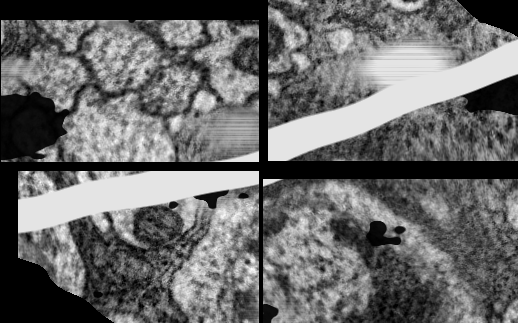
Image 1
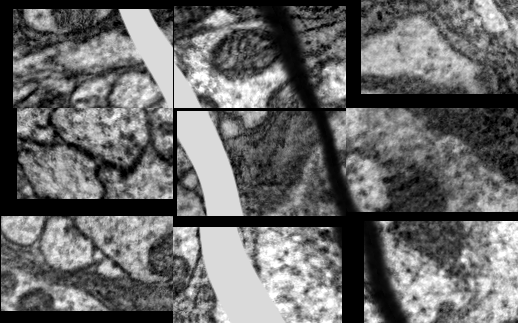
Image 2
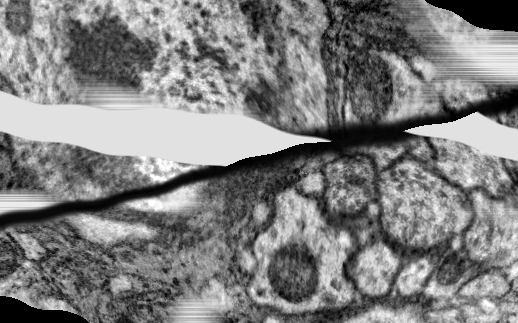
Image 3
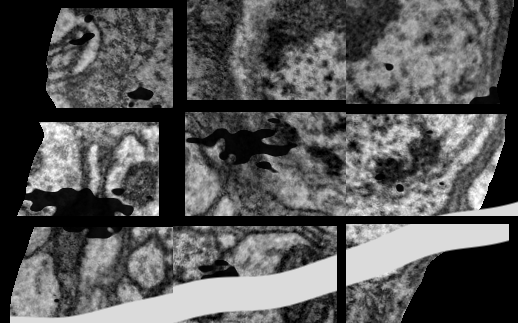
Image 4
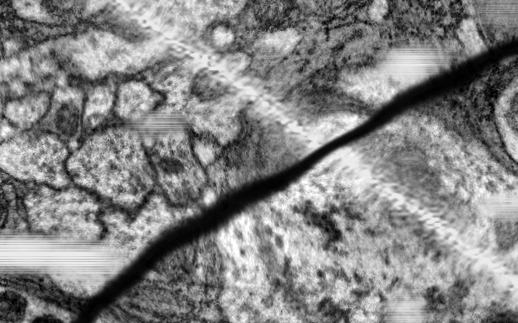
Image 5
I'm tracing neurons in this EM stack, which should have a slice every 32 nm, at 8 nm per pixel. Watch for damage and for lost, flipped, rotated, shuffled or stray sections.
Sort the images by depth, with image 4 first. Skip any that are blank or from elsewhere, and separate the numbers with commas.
4, 1, 3, 5, 2

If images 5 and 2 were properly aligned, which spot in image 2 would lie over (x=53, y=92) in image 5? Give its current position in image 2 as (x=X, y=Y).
(x=46, y=80)

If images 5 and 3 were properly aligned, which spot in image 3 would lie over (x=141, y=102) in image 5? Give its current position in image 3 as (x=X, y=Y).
(x=370, y=267)

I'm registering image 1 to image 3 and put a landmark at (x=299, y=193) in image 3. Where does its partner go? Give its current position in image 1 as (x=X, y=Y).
(x=220, y=98)

